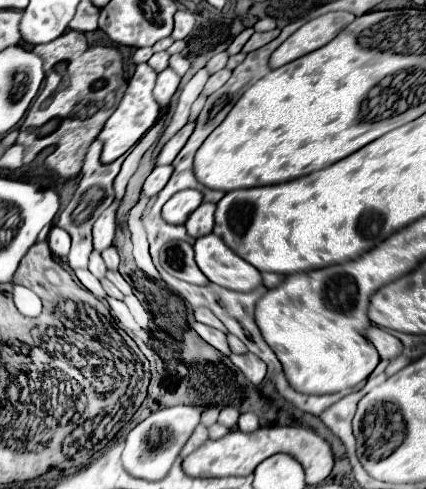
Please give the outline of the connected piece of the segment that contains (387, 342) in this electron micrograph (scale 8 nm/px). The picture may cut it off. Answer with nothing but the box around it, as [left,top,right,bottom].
[368,326,402,360]

